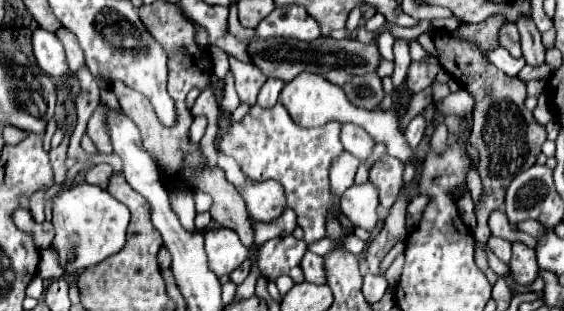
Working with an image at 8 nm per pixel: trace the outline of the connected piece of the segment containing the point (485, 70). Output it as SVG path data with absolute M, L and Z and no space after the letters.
M491 16L479 24L465 24L459 28L459 36L461 38L453 38L447 32L435 32L433 40L441 52L439 62L441 66L459 82L463 84L469 94L475 98L475 106L473 106L473 130L471 130L471 146L479 152L479 176L481 176L481 184L483 184L483 204L479 202L475 206L475 216L477 216L477 226L473 228L473 236L475 236L475 262L477 266L485 272L487 280L491 280L491 284L495 284L495 280L499 278L495 272L489 270L487 266L487 254L485 254L485 242L491 236L489 228L487 228L487 218L489 212L503 208L503 200L505 200L505 190L507 184L521 174L523 170L531 168L537 160L537 156L541 154L541 146L547 140L547 132L545 126L541 126L535 118L533 112L529 112L525 108L525 82L507 76L505 72L497 70L495 66L491 66L487 62L487 58L483 56L485 50L493 50L499 46L499 30L505 24L503 16Z

